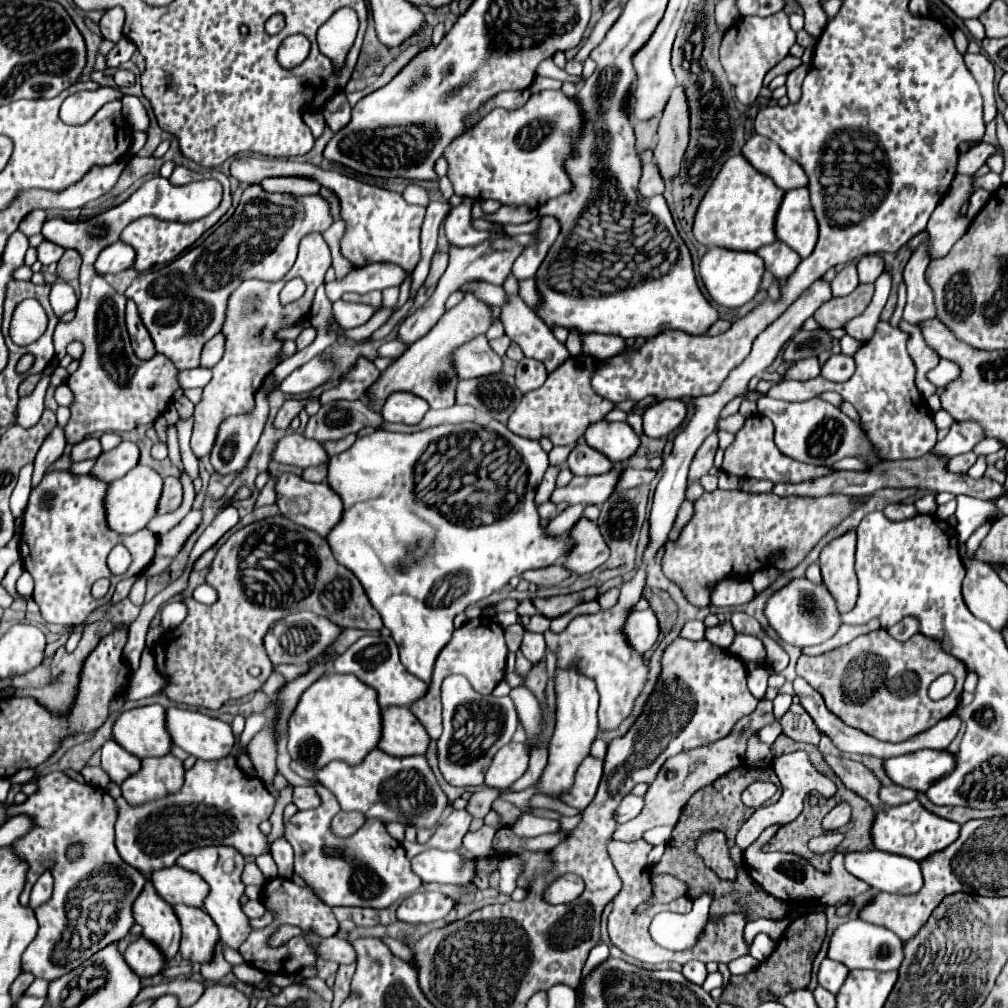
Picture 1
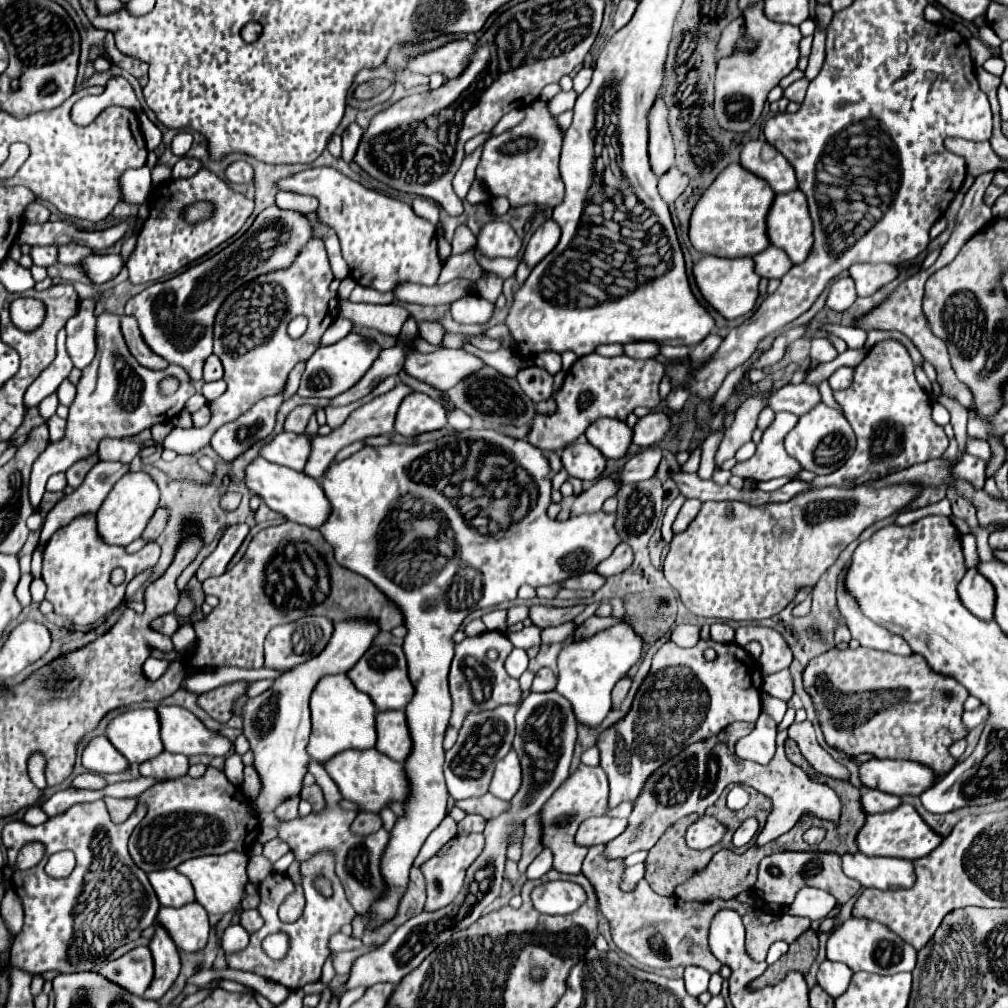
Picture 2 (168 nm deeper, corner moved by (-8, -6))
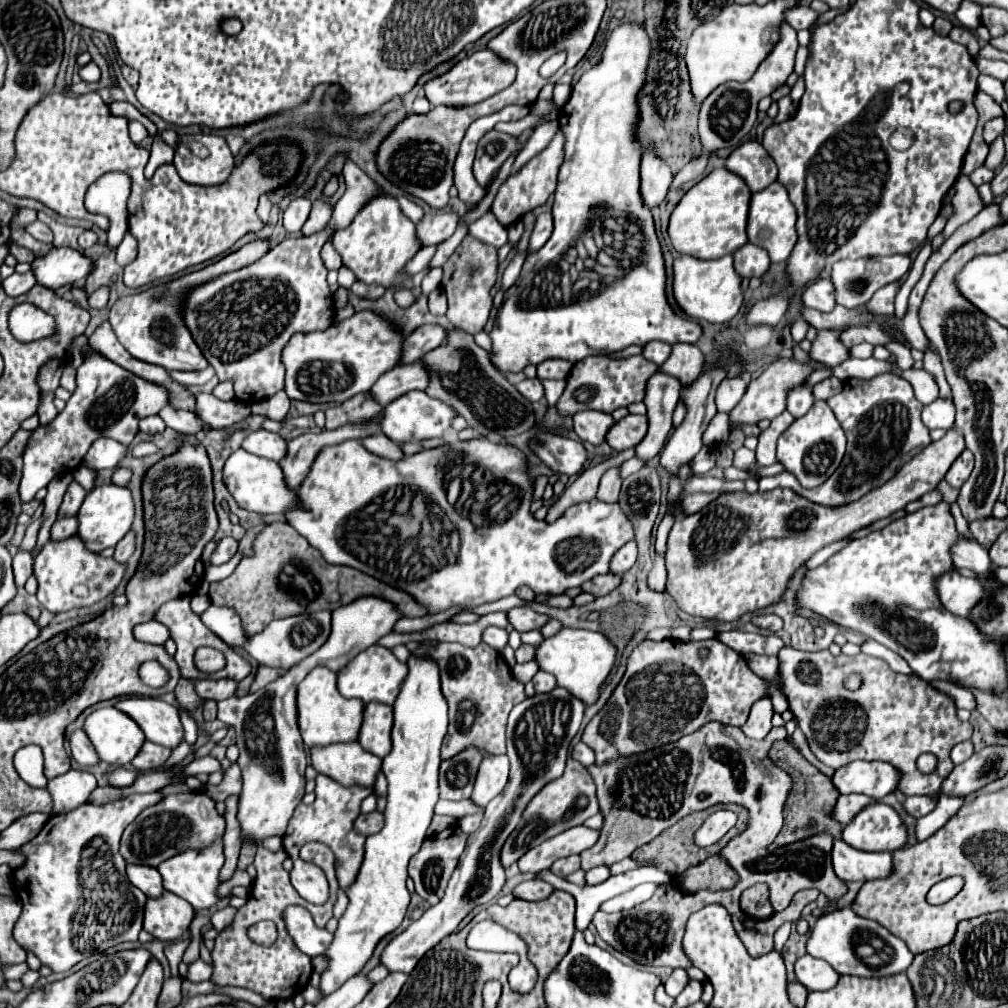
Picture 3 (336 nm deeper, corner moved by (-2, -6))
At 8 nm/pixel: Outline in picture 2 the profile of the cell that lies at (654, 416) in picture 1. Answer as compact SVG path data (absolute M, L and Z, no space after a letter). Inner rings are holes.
M652 411L644 417L638 419L636 427L634 427L634 443L640 447L650 447L656 445L664 439L664 435L670 431L670 415L662 413L662 411Z

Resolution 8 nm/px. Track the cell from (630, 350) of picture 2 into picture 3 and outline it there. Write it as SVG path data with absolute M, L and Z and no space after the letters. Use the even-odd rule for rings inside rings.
M650 341L650 345L644 345L642 355L660 367L670 357L670 353L672 353L672 345L666 345L664 341Z

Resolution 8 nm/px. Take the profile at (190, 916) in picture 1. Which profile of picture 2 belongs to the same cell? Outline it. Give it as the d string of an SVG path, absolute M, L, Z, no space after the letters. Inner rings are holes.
M188 903L184 907L162 907L156 917L170 933L174 943L188 953L196 953L206 947L210 937L208 913L200 903Z

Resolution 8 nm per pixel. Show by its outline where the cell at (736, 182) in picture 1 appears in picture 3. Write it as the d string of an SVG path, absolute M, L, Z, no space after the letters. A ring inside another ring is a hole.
M724 167L714 169L690 191L686 191L686 195L672 211L668 223L672 247L678 253L692 255L696 259L718 259L724 255L732 255L736 249L748 243L746 219L750 195L752 193L746 189L746 183L738 175L730 173Z

